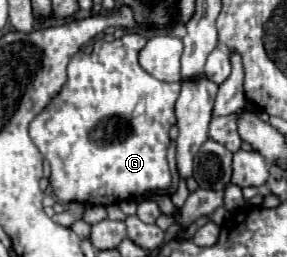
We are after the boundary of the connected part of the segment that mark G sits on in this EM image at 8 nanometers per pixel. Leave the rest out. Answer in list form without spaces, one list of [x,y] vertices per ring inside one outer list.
[[[127,32],[113,42],[95,40],[91,54],[77,52],[69,62],[67,82],[61,92],[33,118],[29,134],[43,158],[51,164],[49,184],[59,202],[109,206],[121,200],[133,200],[145,192],[167,190],[171,186],[167,146],[169,128],[177,120],[175,102],[179,98],[181,82],[161,82],[141,68],[137,56],[145,42],[145,36],[139,32]]]

